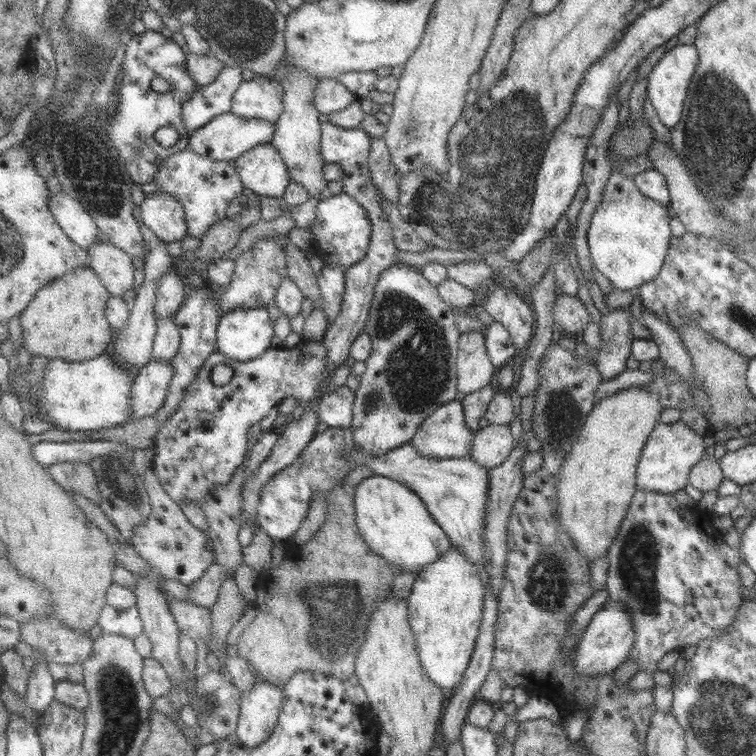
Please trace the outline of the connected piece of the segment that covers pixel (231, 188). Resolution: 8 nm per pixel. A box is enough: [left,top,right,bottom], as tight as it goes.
[154,147,246,239]

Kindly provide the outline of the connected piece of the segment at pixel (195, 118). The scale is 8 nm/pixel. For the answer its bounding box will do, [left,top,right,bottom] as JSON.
[183,66,243,133]

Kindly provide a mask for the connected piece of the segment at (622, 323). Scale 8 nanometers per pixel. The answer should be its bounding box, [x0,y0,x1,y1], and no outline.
[593,310,633,381]

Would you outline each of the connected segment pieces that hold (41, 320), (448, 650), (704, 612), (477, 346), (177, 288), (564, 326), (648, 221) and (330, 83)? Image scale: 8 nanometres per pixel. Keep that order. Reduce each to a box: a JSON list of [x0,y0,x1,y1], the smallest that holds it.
[[20,266,113,361],[406,546,485,688],[604,488,743,672],[456,333,493,396],[156,270,187,320],[551,294,591,333],[587,172,672,290],[315,78,359,115]]

